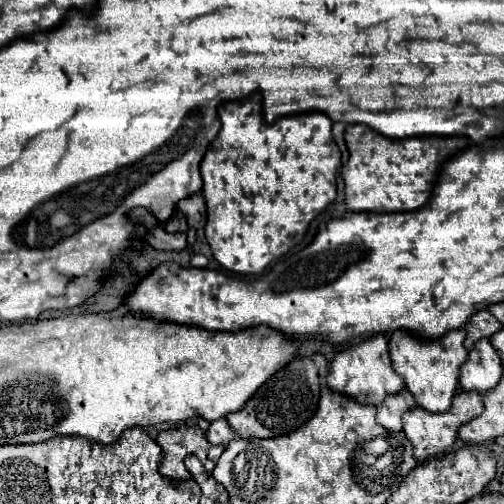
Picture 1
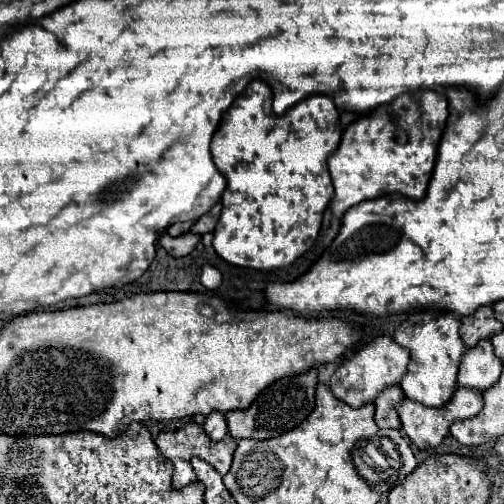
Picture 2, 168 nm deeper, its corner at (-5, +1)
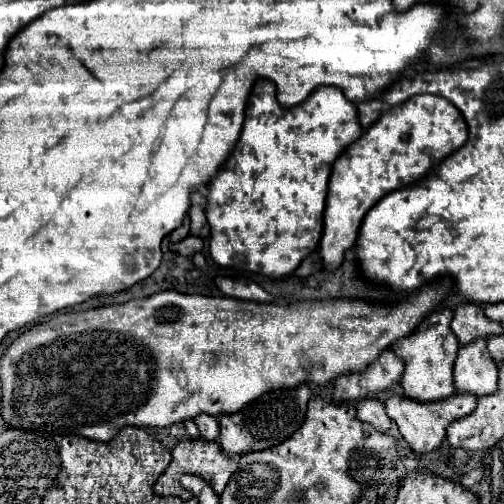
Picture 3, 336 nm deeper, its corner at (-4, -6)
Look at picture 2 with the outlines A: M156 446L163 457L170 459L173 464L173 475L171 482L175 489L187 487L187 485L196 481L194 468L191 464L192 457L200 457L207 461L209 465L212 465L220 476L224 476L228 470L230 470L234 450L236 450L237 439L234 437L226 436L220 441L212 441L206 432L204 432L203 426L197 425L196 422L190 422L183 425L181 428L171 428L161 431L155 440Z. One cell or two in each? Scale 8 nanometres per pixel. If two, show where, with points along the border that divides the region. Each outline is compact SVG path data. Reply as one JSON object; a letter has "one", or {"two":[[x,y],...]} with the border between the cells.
{"A":"one"}

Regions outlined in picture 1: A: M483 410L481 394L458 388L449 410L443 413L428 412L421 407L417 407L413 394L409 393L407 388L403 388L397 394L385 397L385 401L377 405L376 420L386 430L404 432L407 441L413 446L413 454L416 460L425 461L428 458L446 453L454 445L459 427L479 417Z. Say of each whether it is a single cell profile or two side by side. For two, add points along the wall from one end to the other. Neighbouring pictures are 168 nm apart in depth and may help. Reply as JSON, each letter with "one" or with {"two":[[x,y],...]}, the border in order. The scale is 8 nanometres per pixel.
{"A":{"two":[[416,407],[410,408],[401,417],[402,430]]}}

